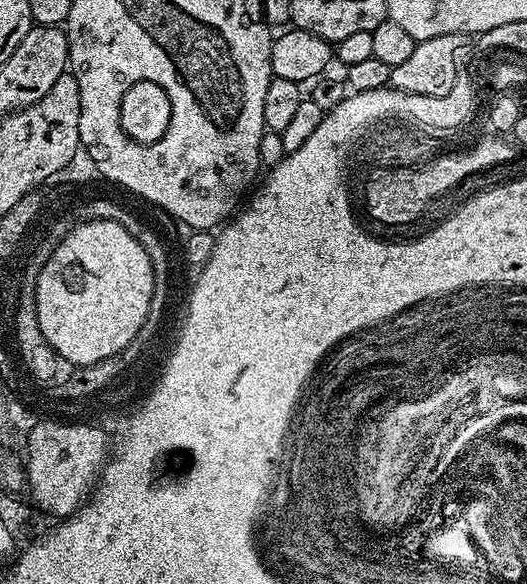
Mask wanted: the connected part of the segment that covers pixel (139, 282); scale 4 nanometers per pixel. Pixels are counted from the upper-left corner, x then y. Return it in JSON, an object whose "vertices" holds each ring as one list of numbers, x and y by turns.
{"vertices":[[91,220,85,223,78,223,76,227,71,229,67,236,63,238,58,249,51,254,50,260,40,267,36,288,34,290,37,313,39,314,39,330,43,330,47,342,51,342,53,349,63,358,67,358,67,362,71,362,77,368,85,368,88,364,94,364,95,362,103,362,103,358,111,358,129,347,131,340,139,334,140,328,148,317,152,290,153,263,151,262,151,258,147,254,147,250,143,250,143,246,122,224,113,220]]}

